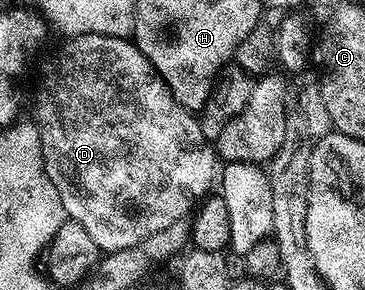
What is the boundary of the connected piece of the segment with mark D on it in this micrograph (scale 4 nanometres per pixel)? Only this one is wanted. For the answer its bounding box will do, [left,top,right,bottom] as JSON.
[34,33,218,253]

